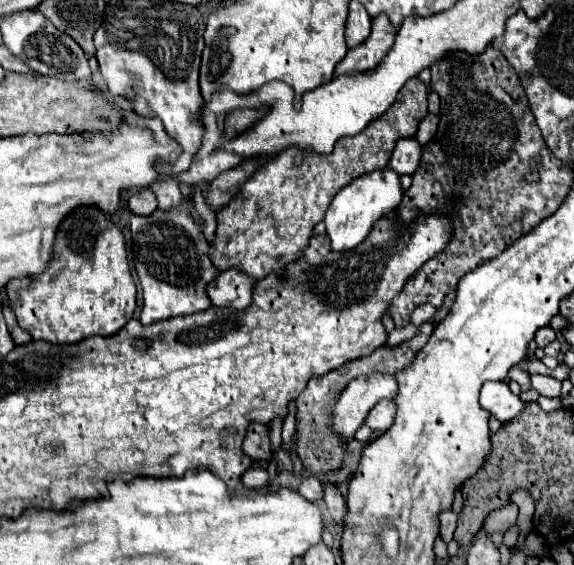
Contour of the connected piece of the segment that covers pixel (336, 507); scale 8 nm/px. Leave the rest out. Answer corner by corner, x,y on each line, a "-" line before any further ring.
332,484
324,486
324,502
326,502
326,506
328,506
330,514
332,514
332,520
334,520
336,524
344,524
346,500
344,500
342,492
340,492
336,486
332,486

